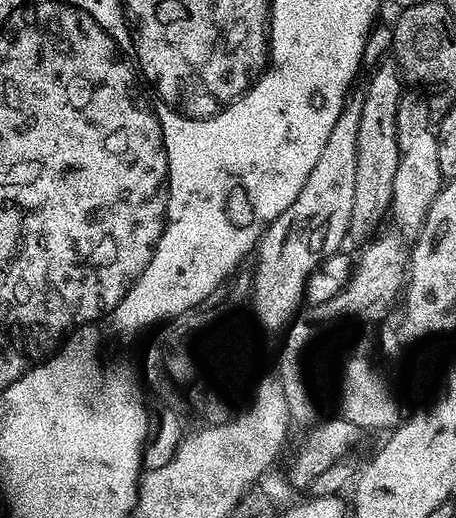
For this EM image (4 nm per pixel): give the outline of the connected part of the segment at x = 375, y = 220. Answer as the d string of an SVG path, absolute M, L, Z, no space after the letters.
M395 60L384 61L372 73L368 90L362 93L362 123L358 123L358 175L354 179L354 211L350 215L350 227L344 236L344 245L363 247L377 236L384 216L392 208L394 177L398 175L400 152L396 134L396 116L402 92L400 68Z

